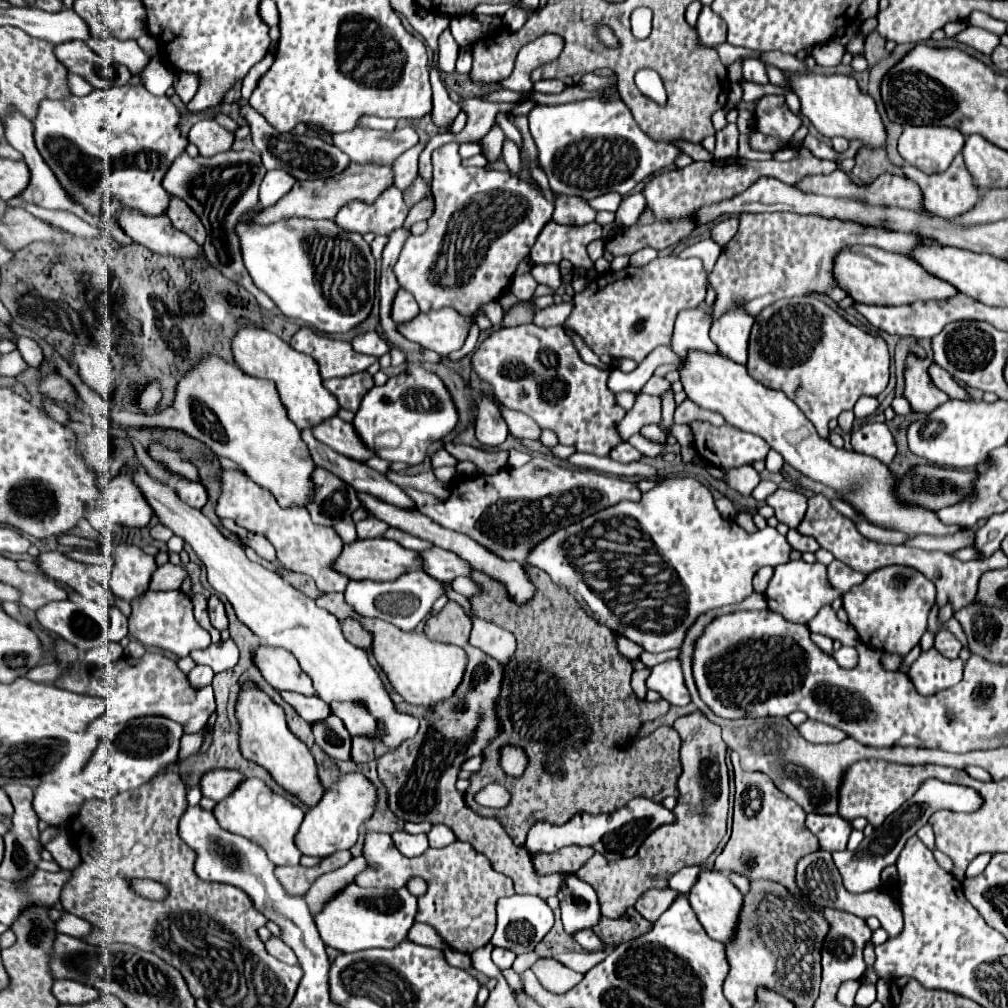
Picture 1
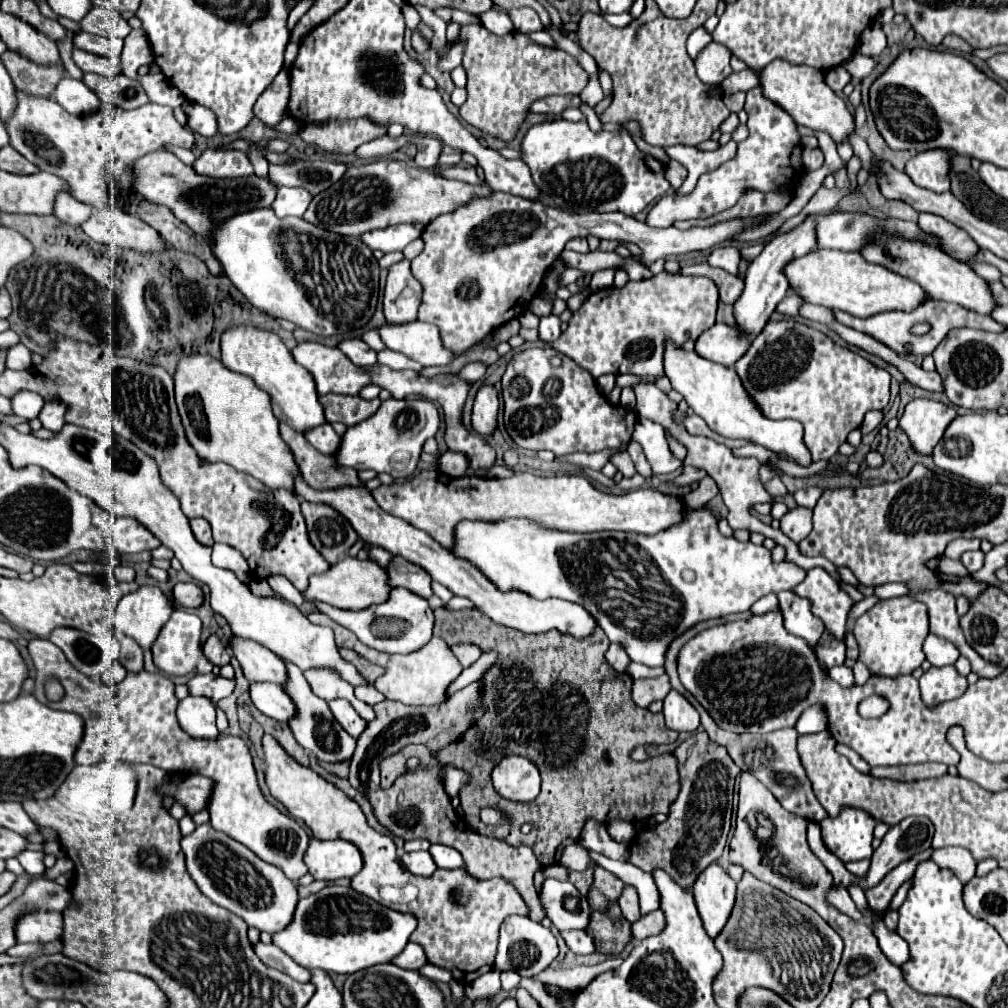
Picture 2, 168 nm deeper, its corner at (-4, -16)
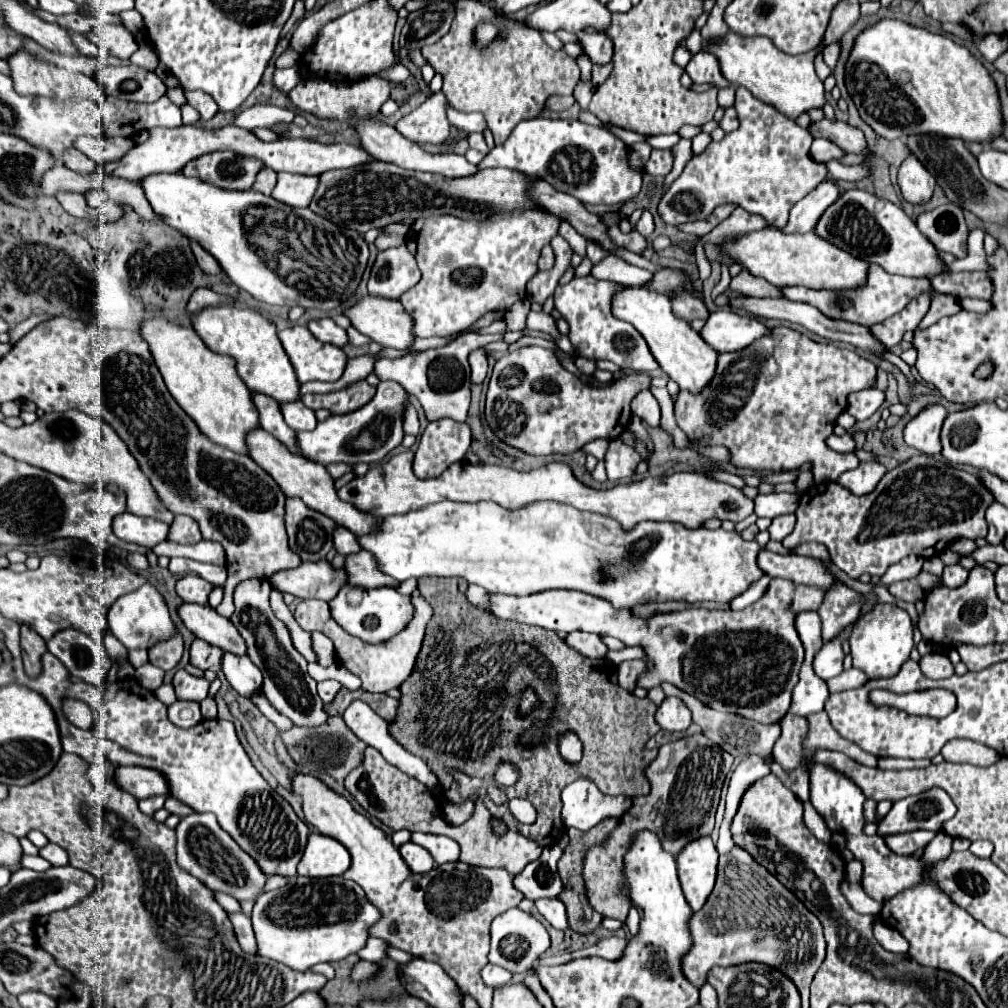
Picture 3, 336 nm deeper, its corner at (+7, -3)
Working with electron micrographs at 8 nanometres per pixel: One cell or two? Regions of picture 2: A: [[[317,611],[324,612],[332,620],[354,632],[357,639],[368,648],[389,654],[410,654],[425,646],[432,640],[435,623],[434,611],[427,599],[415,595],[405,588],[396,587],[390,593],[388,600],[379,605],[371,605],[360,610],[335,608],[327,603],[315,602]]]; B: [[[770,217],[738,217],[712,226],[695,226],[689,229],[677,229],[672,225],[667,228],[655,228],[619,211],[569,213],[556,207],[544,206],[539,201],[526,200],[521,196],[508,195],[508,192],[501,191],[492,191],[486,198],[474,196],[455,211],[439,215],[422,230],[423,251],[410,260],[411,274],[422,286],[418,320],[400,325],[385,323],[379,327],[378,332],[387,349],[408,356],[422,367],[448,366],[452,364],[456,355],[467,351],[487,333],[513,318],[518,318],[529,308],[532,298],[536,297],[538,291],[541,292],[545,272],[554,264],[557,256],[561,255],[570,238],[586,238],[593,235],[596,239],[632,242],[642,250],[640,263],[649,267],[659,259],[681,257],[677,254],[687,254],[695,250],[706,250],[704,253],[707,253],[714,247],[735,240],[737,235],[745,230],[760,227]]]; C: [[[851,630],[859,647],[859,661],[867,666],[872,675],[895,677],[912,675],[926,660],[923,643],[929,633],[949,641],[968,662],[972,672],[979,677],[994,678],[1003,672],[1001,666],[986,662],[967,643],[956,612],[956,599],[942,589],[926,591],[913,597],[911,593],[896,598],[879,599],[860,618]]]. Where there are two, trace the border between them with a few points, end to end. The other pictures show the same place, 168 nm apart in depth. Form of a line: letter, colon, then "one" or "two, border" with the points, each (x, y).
A: one
B: two, border (418, 320), (433, 324), (443, 336), (444, 345), (455, 355)
C: two, border (915, 598), (921, 600), (927, 608), (930, 632)

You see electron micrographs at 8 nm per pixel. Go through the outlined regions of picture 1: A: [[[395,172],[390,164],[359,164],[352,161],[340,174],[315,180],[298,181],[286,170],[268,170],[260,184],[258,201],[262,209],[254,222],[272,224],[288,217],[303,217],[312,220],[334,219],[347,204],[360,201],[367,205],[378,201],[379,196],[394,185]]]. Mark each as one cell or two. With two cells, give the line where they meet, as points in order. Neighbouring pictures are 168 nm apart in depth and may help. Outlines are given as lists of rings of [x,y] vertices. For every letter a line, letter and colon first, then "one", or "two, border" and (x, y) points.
A: two, border (297, 180), (290, 190), (273, 206), (262, 208)

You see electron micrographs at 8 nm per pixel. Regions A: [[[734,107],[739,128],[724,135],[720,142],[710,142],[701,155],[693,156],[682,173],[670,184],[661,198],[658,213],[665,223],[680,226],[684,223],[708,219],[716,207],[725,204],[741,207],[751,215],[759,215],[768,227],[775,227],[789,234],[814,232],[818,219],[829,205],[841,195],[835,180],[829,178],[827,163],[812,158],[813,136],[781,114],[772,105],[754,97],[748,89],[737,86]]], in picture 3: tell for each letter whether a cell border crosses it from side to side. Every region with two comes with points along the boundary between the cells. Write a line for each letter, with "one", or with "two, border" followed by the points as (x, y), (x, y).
A: two, border (828, 178), (822, 180), (789, 209), (787, 222), (781, 229)

